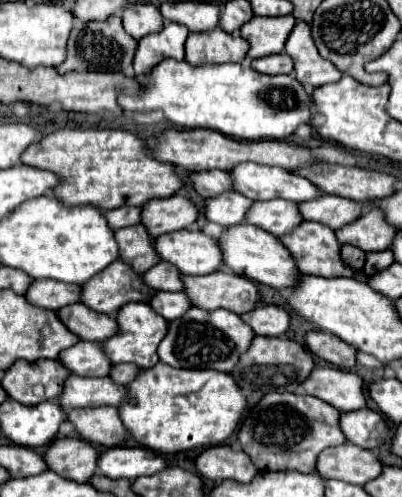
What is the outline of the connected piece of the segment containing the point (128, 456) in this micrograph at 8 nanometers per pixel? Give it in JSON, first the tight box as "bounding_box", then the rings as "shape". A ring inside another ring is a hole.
{"bounding_box":[98,447,166,481],"shape":[[[112,447],[98,457],[98,471],[110,479],[134,481],[142,475],[154,475],[166,467],[166,461],[144,447]]]}

